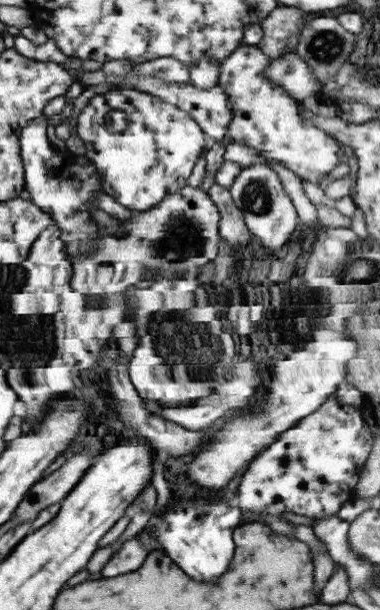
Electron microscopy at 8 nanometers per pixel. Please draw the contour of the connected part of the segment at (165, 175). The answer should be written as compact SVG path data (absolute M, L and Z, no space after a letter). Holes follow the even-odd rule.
M119 87L96 95L81 110L77 136L86 143L85 159L99 170L104 192L133 212L156 209L165 198L184 189L195 164L209 152L205 148L208 135L189 111L158 96ZM115 110L129 114L129 126L121 134L111 132L105 120Z

